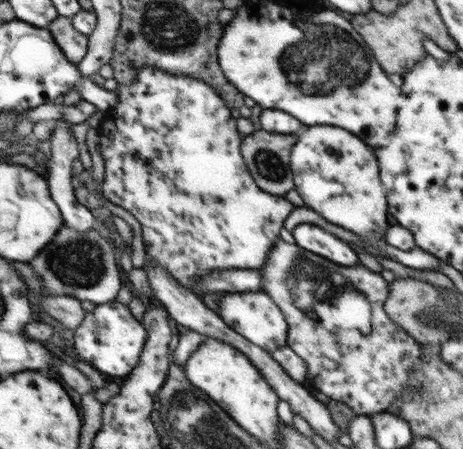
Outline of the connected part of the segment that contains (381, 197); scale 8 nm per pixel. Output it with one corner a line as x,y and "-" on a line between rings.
314,125
308,127
302,135
298,133
291,156
291,172
295,189
302,197
305,207
309,207
334,225
343,227
368,239
385,239
388,223
387,195
382,185
378,163
372,149
360,141
356,135
346,129
338,129
332,125

